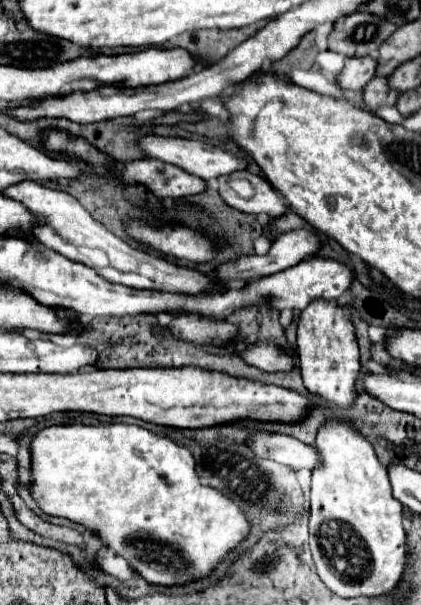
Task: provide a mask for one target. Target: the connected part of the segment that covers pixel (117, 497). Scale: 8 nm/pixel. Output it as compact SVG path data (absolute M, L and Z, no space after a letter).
M51 425L33 435L31 445L31 497L39 509L53 517L65 517L93 531L105 547L127 559L147 583L173 587L209 577L217 565L247 539L251 525L245 513L223 493L205 487L195 471L195 457L187 447L159 437L139 425Z

